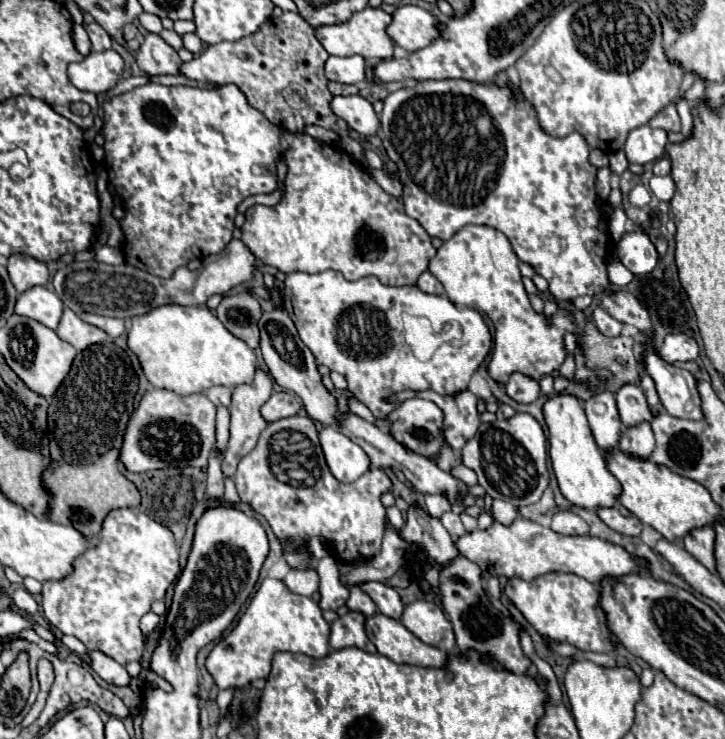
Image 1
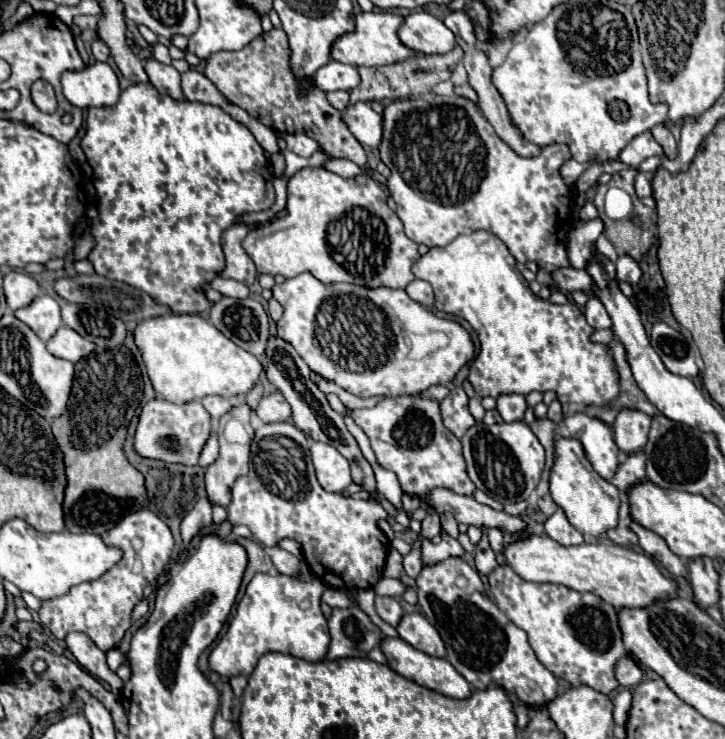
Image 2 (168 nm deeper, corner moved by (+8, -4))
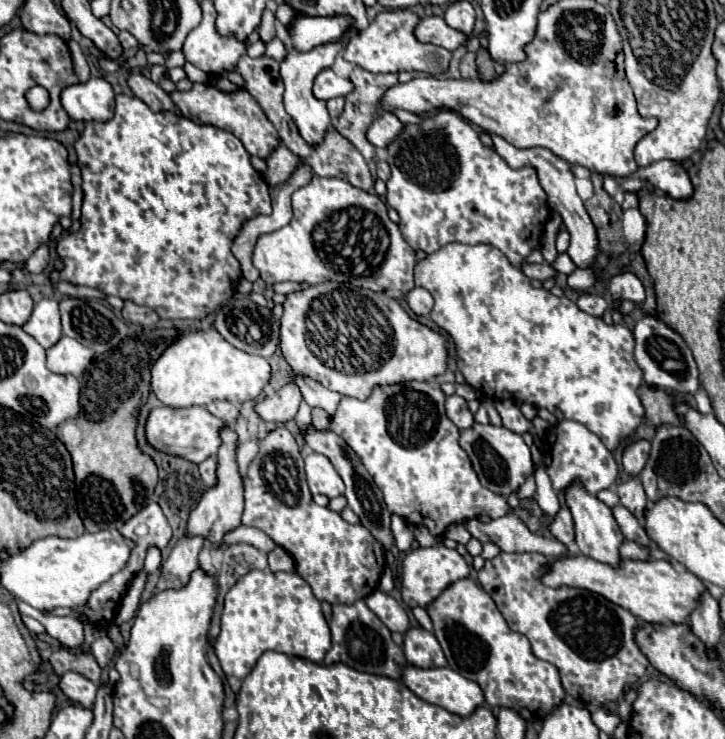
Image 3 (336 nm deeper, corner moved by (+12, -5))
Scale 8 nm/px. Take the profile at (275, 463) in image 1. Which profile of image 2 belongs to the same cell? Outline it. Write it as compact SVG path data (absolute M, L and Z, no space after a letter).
M290 421L262 425L256 431L250 453L250 473L234 483L232 503L228 507L228 521L232 525L246 525L262 545L274 547L284 537L298 541L302 545L302 555L312 575L328 587L342 591L372 589L382 577L386 555L390 551L390 541L378 529L376 521L384 517L386 511L378 503L344 497L340 493L328 493L320 487L312 467L306 435Z

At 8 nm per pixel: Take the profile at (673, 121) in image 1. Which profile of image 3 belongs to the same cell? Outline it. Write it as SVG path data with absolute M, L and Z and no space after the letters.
M676 160L654 162L648 168L639 168L636 176L648 180L656 190L666 192L672 198L688 198L692 194L690 176Z

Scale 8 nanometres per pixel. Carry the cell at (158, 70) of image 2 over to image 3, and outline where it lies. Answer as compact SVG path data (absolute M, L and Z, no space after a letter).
M206 82L206 84L194 84L190 94L174 90L174 92L170 92L170 98L182 116L186 116L194 122L200 122L200 124L214 124L222 130L232 132L236 138L242 140L244 148L252 156L268 158L268 154L280 144L280 138L278 138L274 126L268 122L268 118L264 118L264 112L256 104L256 100L242 88L238 92L226 94L226 92L220 92L214 84Z

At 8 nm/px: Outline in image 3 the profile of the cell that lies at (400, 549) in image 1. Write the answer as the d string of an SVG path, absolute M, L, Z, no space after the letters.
M250 570L226 594L226 604L222 612L222 630L214 644L214 654L220 660L220 666L226 672L226 676L236 676L242 680L244 676L250 674L250 670L256 666L256 660L266 650L276 650L288 656L298 656L298 658L322 664L328 648L330 648L330 630L328 630L328 622L322 616L320 602L312 594L312 588L308 586L308 582L304 582L304 578L300 578L296 572L274 574L270 570Z

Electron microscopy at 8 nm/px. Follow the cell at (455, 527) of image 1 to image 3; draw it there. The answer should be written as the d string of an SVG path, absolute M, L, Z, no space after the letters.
M436 544L428 548L416 546L406 554L402 562L402 600L410 608L412 606L424 608L432 602L432 598L436 598L436 594L440 594L440 590L444 590L444 586L466 576L468 576L468 566L454 548L448 548L444 544Z

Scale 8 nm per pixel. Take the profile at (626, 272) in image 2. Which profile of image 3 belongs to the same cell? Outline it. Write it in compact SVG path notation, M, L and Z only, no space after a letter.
M622 272L622 274L612 276L608 288L610 288L612 298L632 300L636 302L636 306L644 302L644 286L632 272Z

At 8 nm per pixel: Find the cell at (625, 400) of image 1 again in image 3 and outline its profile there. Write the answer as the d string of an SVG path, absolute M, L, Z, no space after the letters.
M638 440L638 442L628 444L624 448L624 452L622 452L624 472L640 474L640 470L644 468L644 462L648 460L648 450L650 450L650 442L648 440Z

